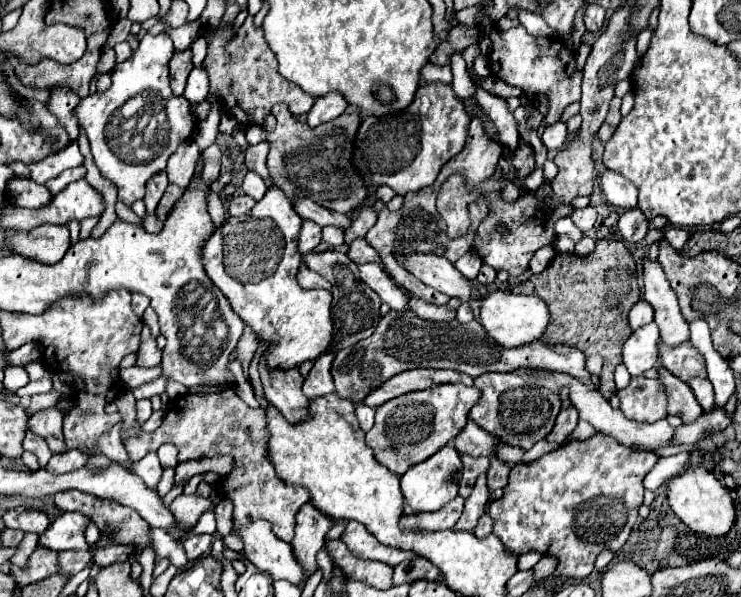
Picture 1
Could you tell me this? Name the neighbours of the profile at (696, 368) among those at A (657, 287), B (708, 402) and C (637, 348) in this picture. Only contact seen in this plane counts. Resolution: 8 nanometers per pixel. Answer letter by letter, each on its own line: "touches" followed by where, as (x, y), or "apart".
A: touches (672, 347)
B: touches (698, 376)
C: touches (657, 353)

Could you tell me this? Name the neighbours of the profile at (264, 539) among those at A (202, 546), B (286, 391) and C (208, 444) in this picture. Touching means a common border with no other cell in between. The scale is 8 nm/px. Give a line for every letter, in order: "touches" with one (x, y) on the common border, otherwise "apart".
A: apart
B: apart
C: touches (270, 528)

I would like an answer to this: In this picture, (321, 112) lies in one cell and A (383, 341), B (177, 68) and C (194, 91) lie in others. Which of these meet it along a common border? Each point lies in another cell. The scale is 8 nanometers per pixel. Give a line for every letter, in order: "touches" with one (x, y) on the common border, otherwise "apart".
A: apart
B: apart
C: apart

